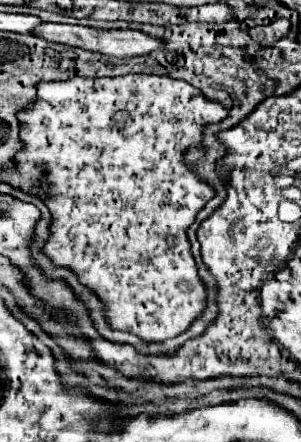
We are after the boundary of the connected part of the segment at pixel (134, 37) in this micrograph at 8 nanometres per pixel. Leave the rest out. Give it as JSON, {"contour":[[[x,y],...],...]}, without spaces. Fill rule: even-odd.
{"contour":[[[43,24],[31,30],[31,34],[45,38],[47,42],[55,44],[65,44],[65,46],[75,46],[107,56],[117,56],[117,58],[133,58],[133,56],[145,56],[157,48],[163,48],[161,40],[155,40],[139,30],[97,30],[97,28],[87,28],[87,26],[71,26],[71,24]]]}

